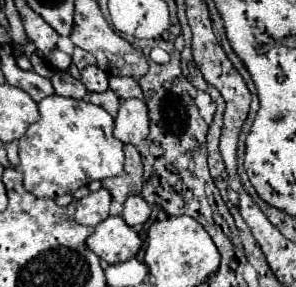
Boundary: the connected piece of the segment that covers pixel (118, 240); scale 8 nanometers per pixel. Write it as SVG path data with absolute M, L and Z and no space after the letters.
M109 216L99 222L87 238L87 246L105 262L121 264L133 258L141 248L141 238L121 216Z

